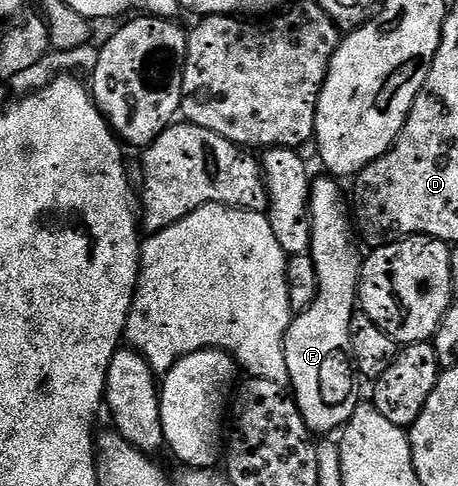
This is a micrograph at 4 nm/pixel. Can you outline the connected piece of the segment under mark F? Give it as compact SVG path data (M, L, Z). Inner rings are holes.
M314 177L309 188L309 218L313 221L313 239L309 248L319 276L319 292L311 308L296 315L285 333L291 394L307 428L317 436L332 435L329 433L347 425L357 410L357 398L353 395L355 367L349 353L349 325L359 306L357 285L361 282L363 261L346 191L345 194L341 191L336 177L324 177Z

